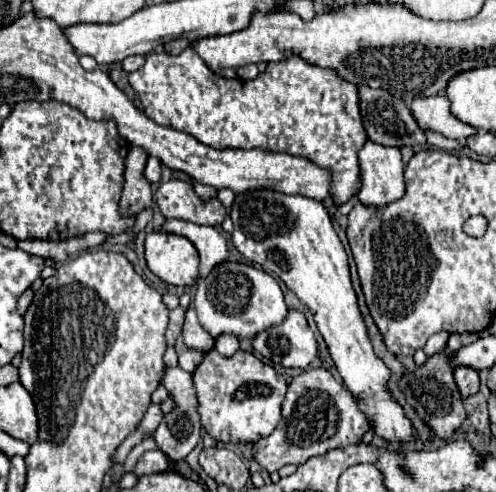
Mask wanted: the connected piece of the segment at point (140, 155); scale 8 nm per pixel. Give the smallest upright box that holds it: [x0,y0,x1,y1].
[121,147,153,217]

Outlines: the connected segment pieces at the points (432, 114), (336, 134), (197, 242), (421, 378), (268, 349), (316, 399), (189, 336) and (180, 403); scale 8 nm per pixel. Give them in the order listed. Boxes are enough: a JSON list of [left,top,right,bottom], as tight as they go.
[[411,93,477,141],[129,47,367,203],[161,219,229,277],[399,333,479,441],[253,309,317,369],[253,367,369,473],[183,309,215,353],[151,367,201,469]]

